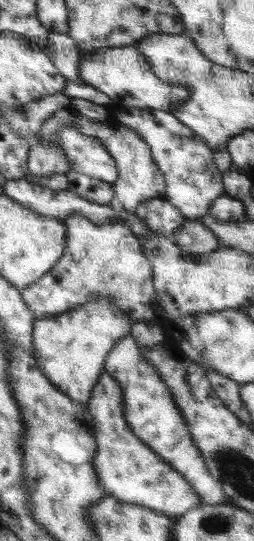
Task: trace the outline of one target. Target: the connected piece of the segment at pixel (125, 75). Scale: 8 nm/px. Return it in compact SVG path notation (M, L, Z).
M136 43L119 48L101 48L91 56L81 53L79 75L81 75L80 82L101 90L111 98L112 113L131 108L177 111L179 104L189 100L189 91L185 85L171 85L153 74L149 62L137 50Z

